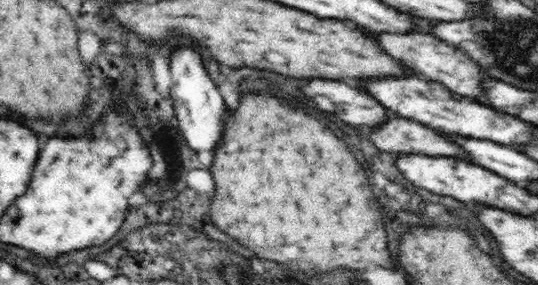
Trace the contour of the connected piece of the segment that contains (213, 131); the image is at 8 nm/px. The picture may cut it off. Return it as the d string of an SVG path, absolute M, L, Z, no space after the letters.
M180 48L172 54L169 61L170 69L170 99L179 122L182 136L186 144L195 152L214 152L224 134L224 114L226 106L222 96L218 94L218 85L212 81L206 72L205 63L200 60L198 52L192 48Z

